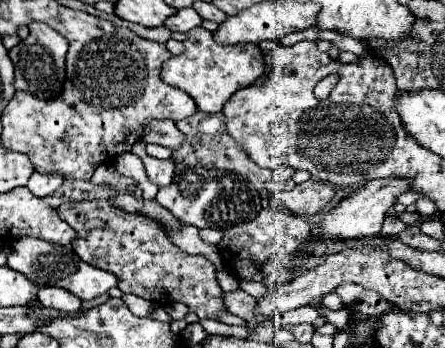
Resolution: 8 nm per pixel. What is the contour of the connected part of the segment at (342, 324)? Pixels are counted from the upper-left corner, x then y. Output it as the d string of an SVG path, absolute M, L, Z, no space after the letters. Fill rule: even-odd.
M316 304L316 308L318 308L318 310L320 310L320 314L322 314L322 316L326 316L326 318L328 318L328 322L330 322L330 324L334 324L338 330L346 328L346 324L348 324L348 320L350 320L350 314L348 314L348 312L328 312L328 310L322 310L322 308L320 308L320 304Z

